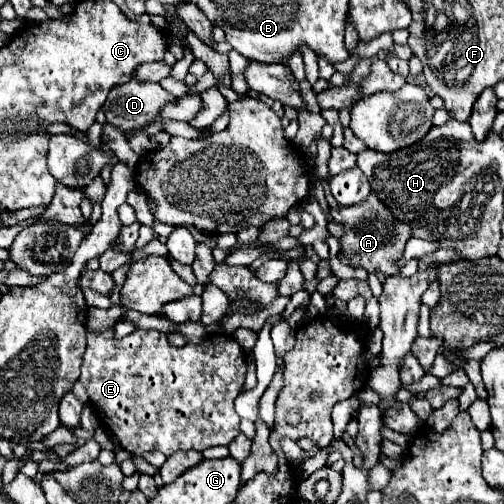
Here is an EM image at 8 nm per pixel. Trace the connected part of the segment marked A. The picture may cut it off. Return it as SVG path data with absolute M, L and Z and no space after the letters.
M370 192L370 196L362 204L330 208L330 216L332 216L332 222L338 222L344 226L344 236L338 238L338 242L340 242L338 256L348 258L350 266L354 260L360 268L366 268L368 272L382 272L384 276L400 274L398 262L402 260L406 242L412 238L412 226L400 222L380 202L380 198L374 192Z

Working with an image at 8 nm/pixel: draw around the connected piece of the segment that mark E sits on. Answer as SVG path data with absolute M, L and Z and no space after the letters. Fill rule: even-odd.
M106 328L102 332L90 330L86 338L88 348L82 362L80 382L86 388L90 404L98 412L102 424L112 430L120 446L132 456L140 456L150 450L170 456L194 446L228 446L240 434L240 418L234 410L234 400L244 390L246 356L232 336L216 334L204 338L200 344L186 344L182 348L172 346L166 334L156 330L136 330L130 336L114 338L114 330Z

